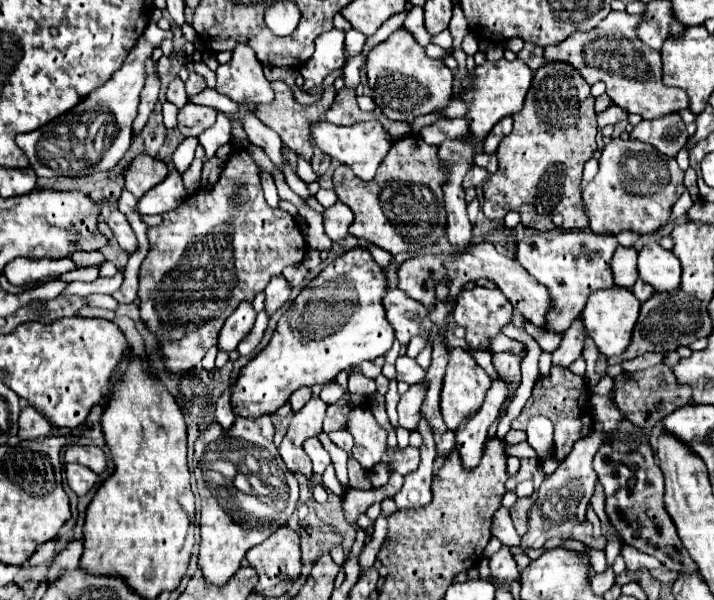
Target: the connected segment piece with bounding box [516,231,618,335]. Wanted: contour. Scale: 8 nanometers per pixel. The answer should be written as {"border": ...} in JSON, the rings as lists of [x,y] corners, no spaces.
{"border":[[[566,231],[550,237],[546,237],[546,233],[532,233],[518,243],[516,259],[540,285],[546,285],[552,297],[552,313],[548,313],[548,325],[552,325],[550,333],[562,335],[582,313],[592,291],[614,285],[610,259],[616,247],[618,241],[614,235],[596,235],[586,231]]]}

